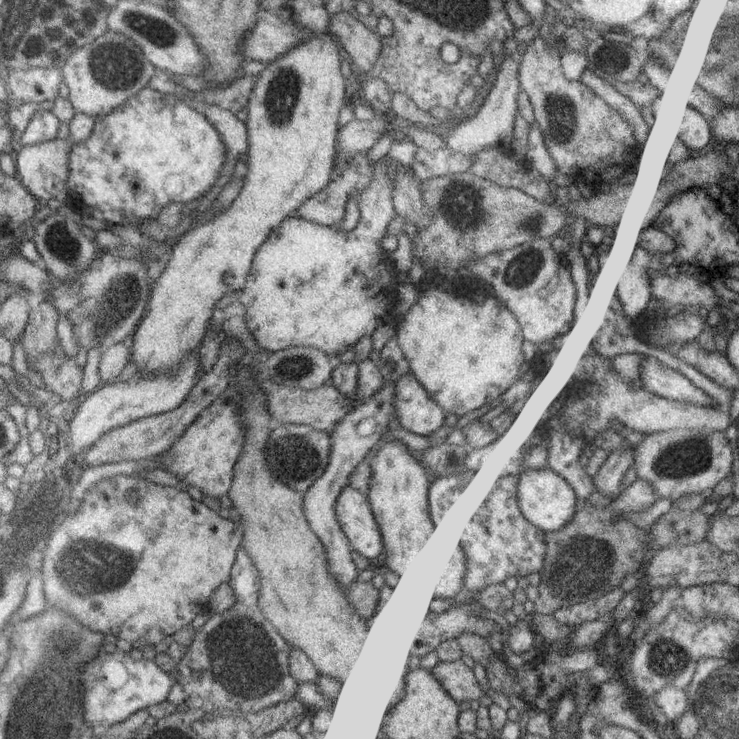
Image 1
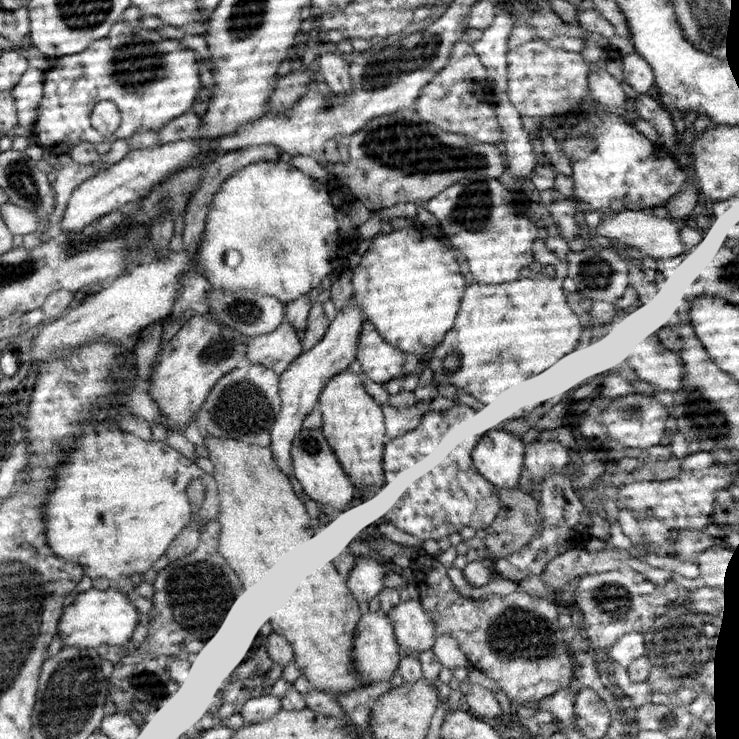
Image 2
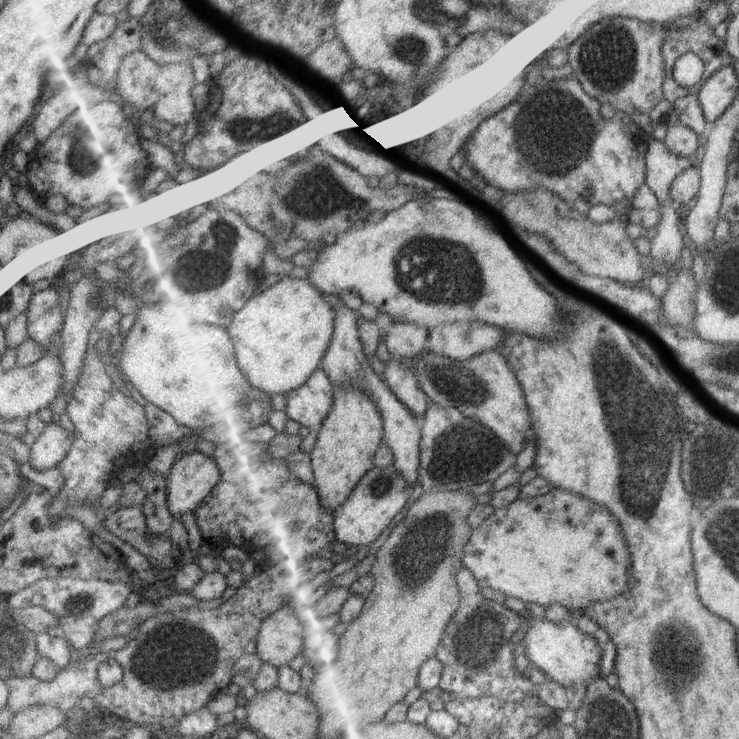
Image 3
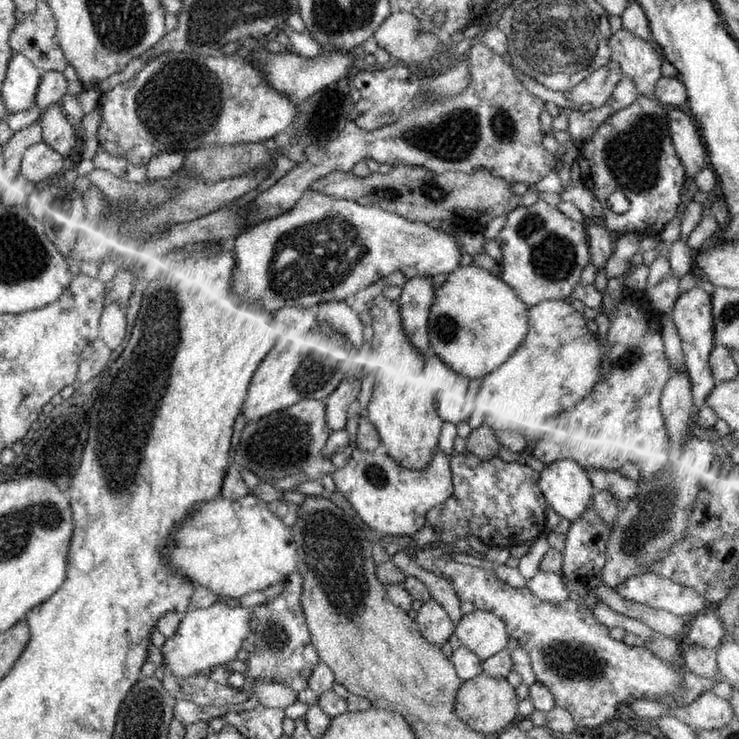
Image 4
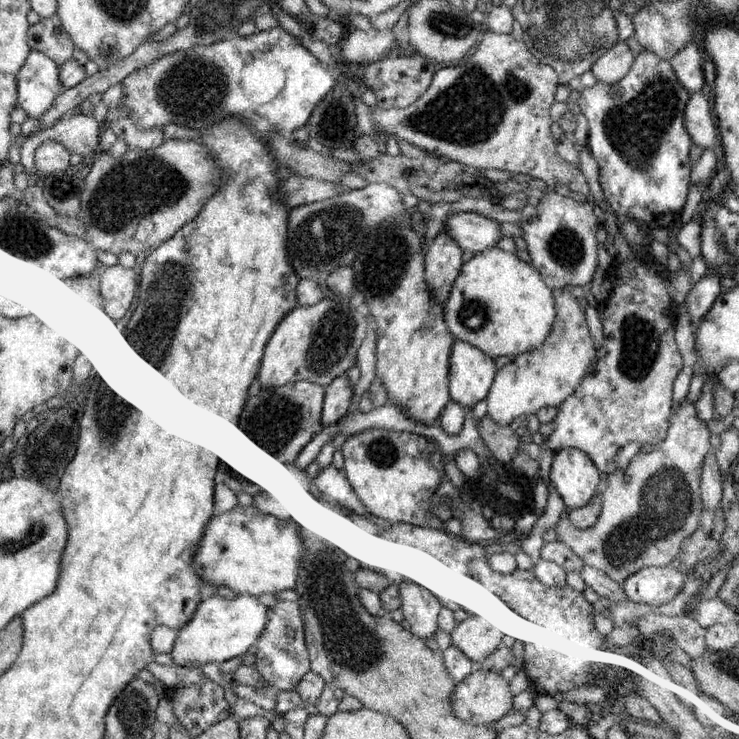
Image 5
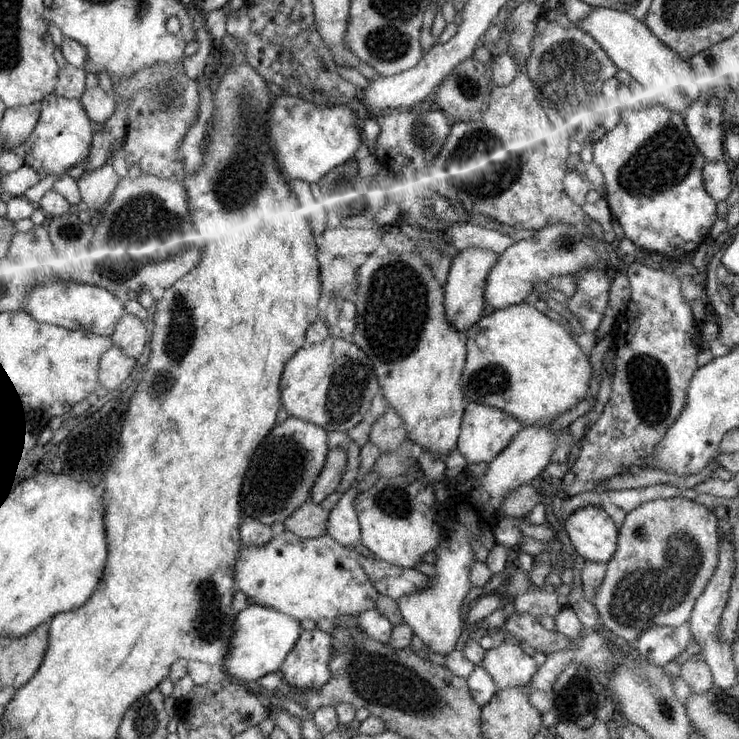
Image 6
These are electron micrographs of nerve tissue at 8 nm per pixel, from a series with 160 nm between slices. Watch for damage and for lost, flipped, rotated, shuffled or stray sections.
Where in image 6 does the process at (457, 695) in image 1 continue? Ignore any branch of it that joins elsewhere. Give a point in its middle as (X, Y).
(510, 667)

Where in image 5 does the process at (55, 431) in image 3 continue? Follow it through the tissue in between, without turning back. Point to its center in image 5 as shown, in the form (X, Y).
(712, 482)

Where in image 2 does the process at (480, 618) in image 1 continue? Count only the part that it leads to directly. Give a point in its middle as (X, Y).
(368, 578)

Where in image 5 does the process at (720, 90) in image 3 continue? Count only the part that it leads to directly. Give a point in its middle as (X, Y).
(39, 83)

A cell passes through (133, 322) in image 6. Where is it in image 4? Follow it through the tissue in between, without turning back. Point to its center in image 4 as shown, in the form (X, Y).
(113, 331)

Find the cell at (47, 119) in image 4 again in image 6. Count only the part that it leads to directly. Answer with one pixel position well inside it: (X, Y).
(96, 187)

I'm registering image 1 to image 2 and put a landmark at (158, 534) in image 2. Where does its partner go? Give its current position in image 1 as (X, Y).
(203, 591)

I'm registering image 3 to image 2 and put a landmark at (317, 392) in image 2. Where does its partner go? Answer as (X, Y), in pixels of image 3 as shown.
(380, 434)

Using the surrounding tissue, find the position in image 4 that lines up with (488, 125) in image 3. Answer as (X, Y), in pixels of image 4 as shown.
(247, 94)

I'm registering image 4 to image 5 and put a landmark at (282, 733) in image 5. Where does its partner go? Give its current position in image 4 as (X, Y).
(291, 729)

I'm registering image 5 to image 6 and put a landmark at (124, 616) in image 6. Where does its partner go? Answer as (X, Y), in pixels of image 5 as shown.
(102, 597)

